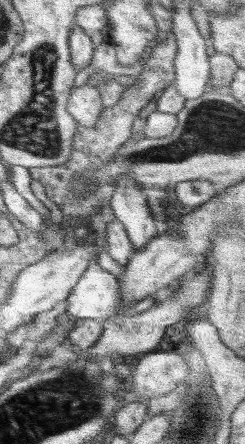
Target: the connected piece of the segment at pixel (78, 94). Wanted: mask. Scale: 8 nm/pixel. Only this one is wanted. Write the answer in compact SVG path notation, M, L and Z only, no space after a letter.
M87 83L71 91L66 108L78 125L93 127L104 107L96 87Z

